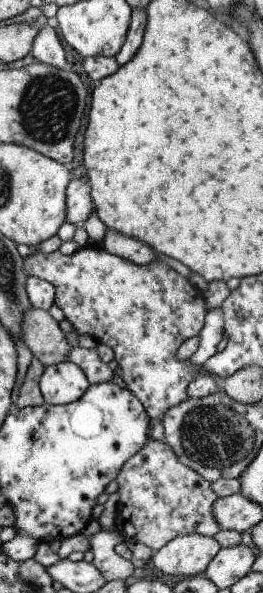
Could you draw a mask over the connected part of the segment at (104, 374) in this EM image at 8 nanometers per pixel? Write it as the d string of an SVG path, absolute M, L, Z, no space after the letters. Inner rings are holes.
M71 348L67 361L73 362L85 374L88 385L111 382L113 373L107 364L103 363L94 348Z

